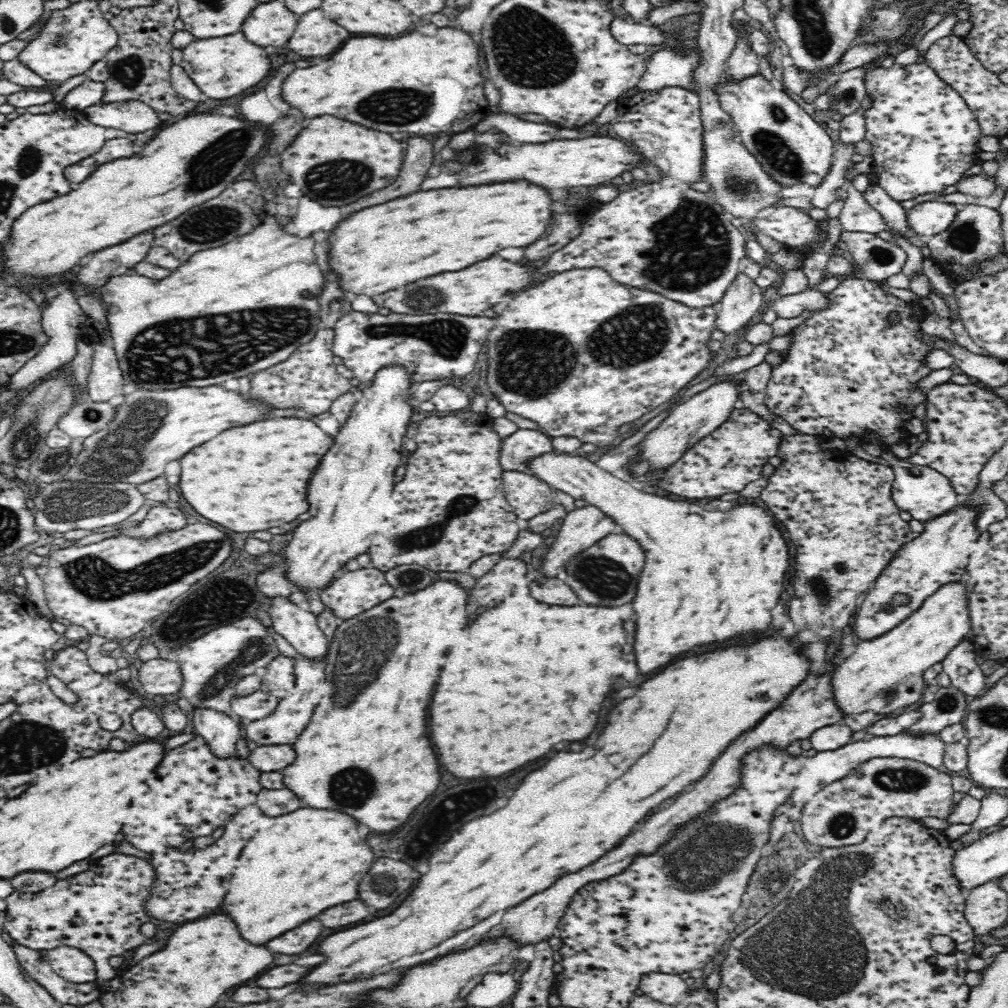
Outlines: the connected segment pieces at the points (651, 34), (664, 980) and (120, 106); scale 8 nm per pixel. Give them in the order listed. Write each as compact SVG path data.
M615 17L610 25L612 36L620 44L660 46L668 40L658 27L649 22L631 22L629 19Z
M648 973L642 976L639 988L644 995L667 1005L677 1005L688 985L677 974Z
M134 99L120 102L102 102L99 106L92 105L88 108L83 108L83 111L92 124L103 126L105 129L116 128L122 130L128 133L132 138L138 134L138 132L146 132L146 130L150 130L150 128L158 129L160 124L162 124L162 119L159 117L156 110L144 102Z

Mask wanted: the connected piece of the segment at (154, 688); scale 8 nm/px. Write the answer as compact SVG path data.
M156 658L143 662L138 670L138 681L147 695L166 696L179 693L184 675L178 662Z

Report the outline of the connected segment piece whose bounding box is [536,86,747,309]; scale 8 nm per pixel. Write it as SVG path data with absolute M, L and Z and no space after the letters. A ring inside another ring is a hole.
M666 86L658 90L640 92L630 97L621 96L618 99L617 116L609 123L612 124L612 130L614 130L614 136L616 138L631 143L636 150L644 155L644 159L646 159L650 165L654 165L658 170L663 171L664 176L662 178L656 177L656 180L648 185L639 184L635 188L630 188L629 190L621 189L617 198L614 198L612 202L603 204L599 209L596 209L592 216L582 224L582 234L580 234L578 238L574 238L570 244L566 244L564 250L558 250L556 254L552 254L552 256L548 258L548 262L536 270L536 278L543 278L544 275L549 272L562 273L578 268L598 267L604 268L604 270L612 276L612 279L620 284L662 294L663 297L680 302L682 305L688 306L688 308L699 309L700 307L711 307L712 305L718 304L720 299L724 296L726 289L731 286L732 282L736 280L740 273L742 260L747 256L745 251L746 242L738 228L730 223L732 222L733 216L726 212L726 210L716 202L714 196L711 196L710 193L706 194L691 189L688 185L688 183L700 182L701 180L704 181L704 175L702 175L702 166L704 166L704 136L698 92L696 92L696 90L692 92L691 90L686 90L680 86Z

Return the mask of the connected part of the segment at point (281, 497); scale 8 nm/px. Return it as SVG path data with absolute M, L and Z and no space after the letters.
M270 418L270 420L262 420L262 422L254 422L254 424L248 424L248 426L238 426L238 428L232 428L232 430L226 430L222 434L218 434L216 438L204 442L202 446L196 446L192 448L182 460L182 476L180 476L180 482L176 488L182 490L184 498L192 504L192 508L202 514L204 518L228 528L228 530L234 530L234 532L258 532L258 530L268 530L268 528L274 528L274 526L282 526L286 522L292 522L296 520L300 514L304 514L308 510L308 502L306 502L306 488L308 488L308 482L310 482L310 476L314 474L316 466L320 464L320 458L328 452L328 448L332 446L332 438L328 434L324 434L314 422L310 420L300 420L300 418Z

